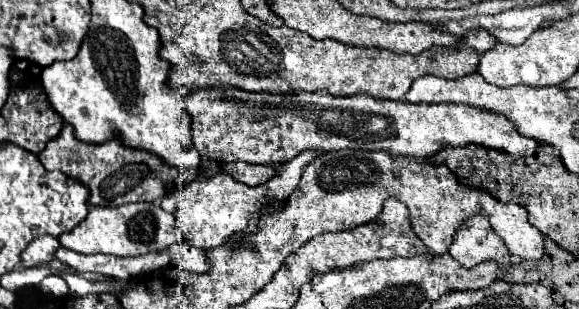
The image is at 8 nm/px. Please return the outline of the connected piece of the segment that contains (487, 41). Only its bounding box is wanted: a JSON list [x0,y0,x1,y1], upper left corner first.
[462,28,498,54]

